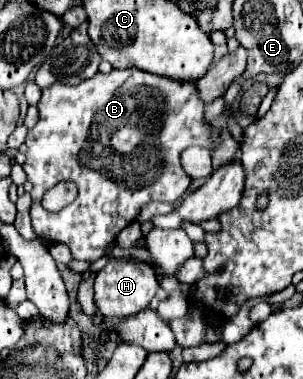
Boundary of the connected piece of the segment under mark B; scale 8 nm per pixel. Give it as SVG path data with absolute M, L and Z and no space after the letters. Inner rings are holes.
M114 68L110 74L96 72L92 78L84 80L84 82L80 82L80 84L76 84L76 86L70 86L70 84L64 84L64 82L56 82L56 84L52 84L52 86L44 88L44 90L42 90L42 98L40 98L40 102L38 102L40 120L36 122L34 128L28 130L28 136L26 136L26 146L28 146L28 150L26 150L26 162L24 162L24 170L26 170L26 174L28 174L28 182L32 184L30 194L32 194L34 204L32 204L30 216L32 216L32 228L34 228L34 232L36 232L40 238L48 240L48 242L62 242L62 244L66 244L66 246L70 248L70 252L72 252L72 258L76 258L76 260L94 262L94 260L102 258L102 256L106 254L108 246L112 246L112 244L116 242L116 236L120 234L120 230L126 228L128 224L132 224L132 222L138 218L142 206L146 206L148 202L176 202L182 194L188 192L188 188L190 188L190 184L192 184L192 178L184 172L184 168L182 168L182 164L180 164L180 154L182 154L182 150L188 148L188 146L204 146L204 148L210 148L210 150L214 148L214 130L212 130L212 126L204 120L204 106L206 106L206 104L200 102L198 90L196 90L196 84L194 84L194 82L172 82L170 78L156 76L156 74L148 74L148 72L144 72L144 70L116 70L116 68ZM60 180L72 180L72 182L78 186L78 196L76 196L76 200L74 200L70 206L62 208L60 212L48 212L48 210L44 210L44 208L40 206L40 200L42 200L44 192L46 192L48 188L52 188L52 186L54 186L56 182L60 182Z

